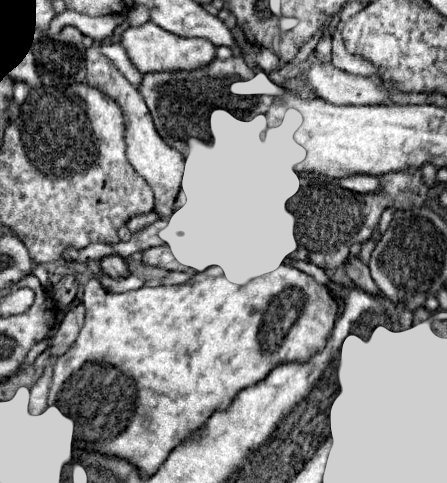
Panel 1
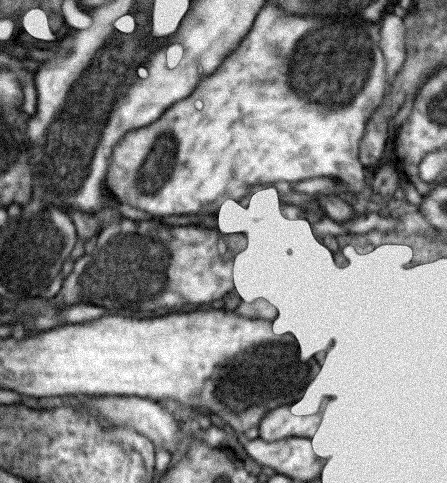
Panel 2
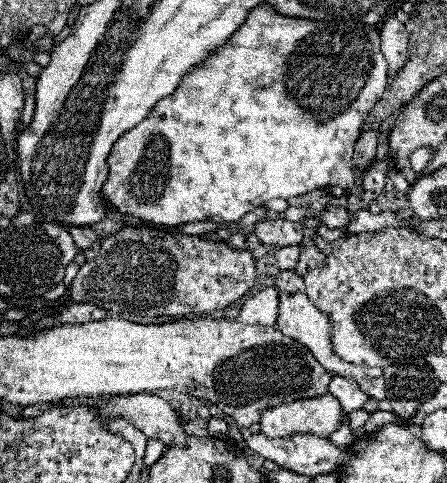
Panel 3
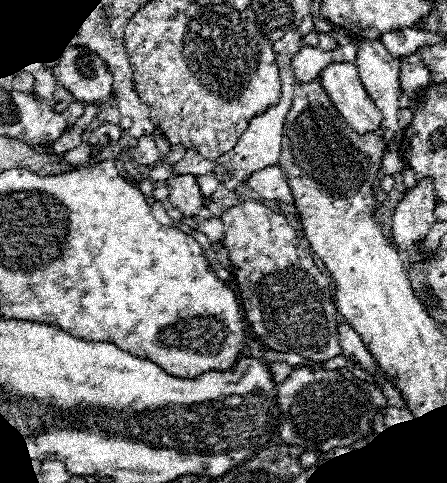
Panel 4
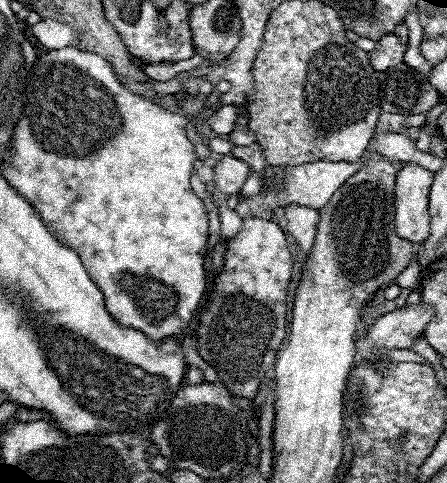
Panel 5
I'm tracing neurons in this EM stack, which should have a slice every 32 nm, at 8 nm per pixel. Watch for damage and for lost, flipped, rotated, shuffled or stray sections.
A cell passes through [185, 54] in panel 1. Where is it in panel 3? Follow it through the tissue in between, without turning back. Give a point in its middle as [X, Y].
[321, 416]

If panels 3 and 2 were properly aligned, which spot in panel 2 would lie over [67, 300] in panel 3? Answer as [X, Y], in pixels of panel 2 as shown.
[61, 300]

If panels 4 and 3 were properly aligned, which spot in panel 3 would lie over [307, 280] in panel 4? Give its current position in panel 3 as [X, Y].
[153, 300]

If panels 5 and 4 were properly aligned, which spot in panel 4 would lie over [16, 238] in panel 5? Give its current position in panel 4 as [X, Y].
[55, 366]

